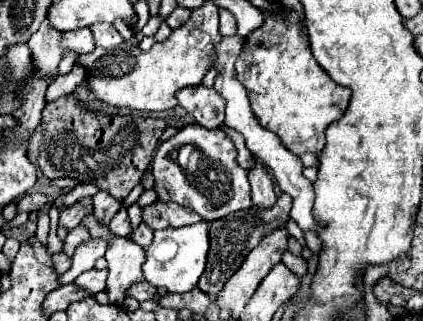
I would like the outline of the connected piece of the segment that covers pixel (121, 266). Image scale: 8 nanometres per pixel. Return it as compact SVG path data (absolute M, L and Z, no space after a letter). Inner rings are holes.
M87 215L83 225L91 231L91 237L101 237L109 241L109 249L105 253L105 259L109 263L105 293L111 305L121 305L127 297L127 289L143 281L141 265L145 263L145 251L131 239L113 235L107 227L99 225L93 215Z

